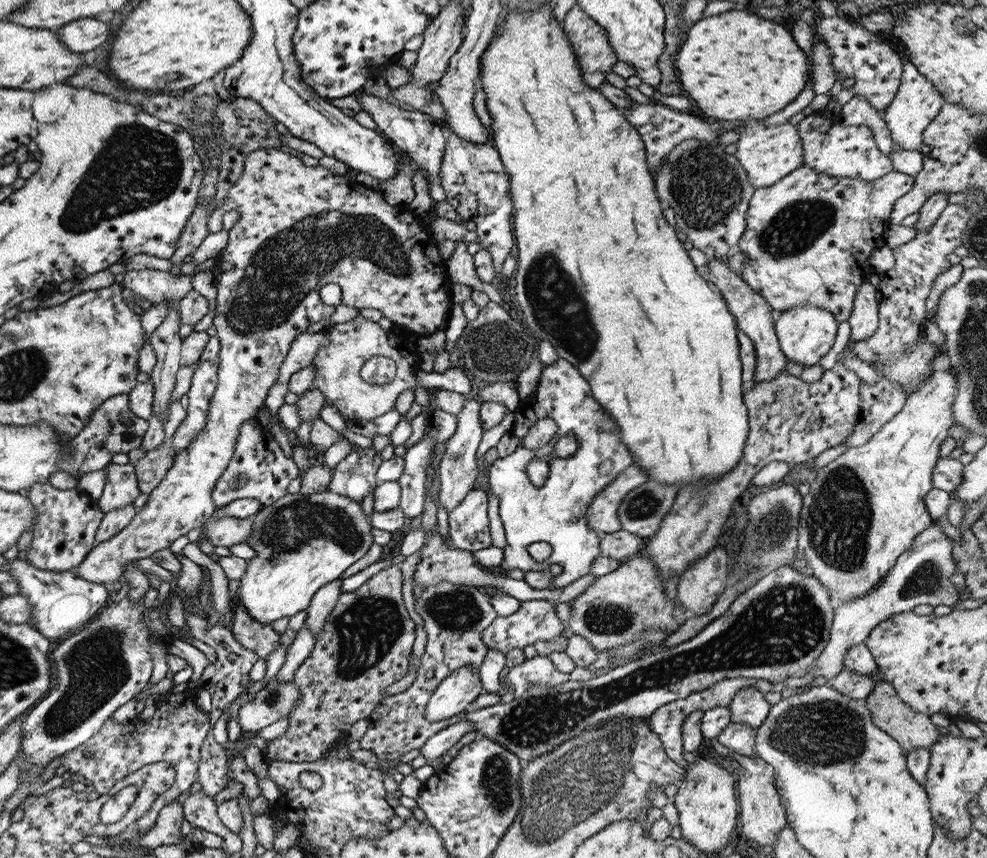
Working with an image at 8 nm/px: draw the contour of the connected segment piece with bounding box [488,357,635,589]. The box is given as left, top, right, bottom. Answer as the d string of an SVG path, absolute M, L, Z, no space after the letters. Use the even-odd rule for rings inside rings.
M564 358L545 366L541 370L535 392L522 399L515 410L515 421L510 431L518 440L540 420L552 418L558 426L555 436L538 449L526 449L521 442L506 457L498 457L488 470L490 490L499 498L499 515L505 528L506 546L503 548L501 567L504 570L520 569L524 573L544 573L552 565L561 565L564 572L552 580L550 589L562 589L578 578L590 573L594 561L600 557L602 535L589 529L588 505L594 497L616 480L617 474L635 464L629 448L621 441L617 422L605 413L593 397L588 381L582 373ZM567 434L573 434L578 450L568 458L553 455L555 441ZM534 458L545 458L548 476L544 485L536 487L530 483L526 466ZM534 542L548 542L552 554L544 562L536 562L528 553L528 546Z

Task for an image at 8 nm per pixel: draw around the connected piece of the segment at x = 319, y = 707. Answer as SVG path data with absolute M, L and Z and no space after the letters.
M393 565L387 570L382 570L378 574L369 578L369 580L358 588L354 592L342 593L336 607L329 612L324 626L322 626L322 632L320 632L320 638L315 640L314 650L308 655L308 658L304 660L304 663L300 664L298 670L294 673L294 682L297 684L296 688L300 692L300 705L296 705L296 709L292 711L289 716L289 729L280 738L274 740L267 740L266 752L263 752L265 761L269 764L272 761L284 761L284 762L312 762L318 760L322 754L328 753L332 748L336 748L346 741L350 728L358 720L367 719L372 711L374 711L381 703L382 691L398 682L401 678L404 678L407 669L409 668L409 658L412 651L412 645L416 639L415 624L410 618L410 614L405 608L402 595L403 576L399 566Z

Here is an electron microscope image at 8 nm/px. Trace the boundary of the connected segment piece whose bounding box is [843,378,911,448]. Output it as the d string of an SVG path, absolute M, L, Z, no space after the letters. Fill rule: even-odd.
M879 378L874 385L861 381L861 411L852 434L843 442L846 446L859 447L868 442L883 426L890 422L906 404L910 391L902 385Z

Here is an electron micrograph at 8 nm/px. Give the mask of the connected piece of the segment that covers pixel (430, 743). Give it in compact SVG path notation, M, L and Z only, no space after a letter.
M459 721L447 726L431 736L422 746L420 754L426 757L429 765L438 757L442 757L445 752L454 746L460 737L473 730L473 724L468 721Z

